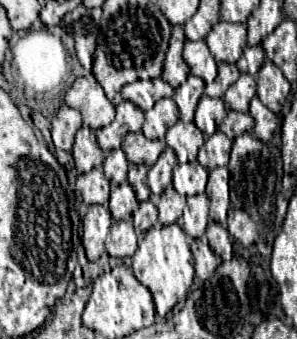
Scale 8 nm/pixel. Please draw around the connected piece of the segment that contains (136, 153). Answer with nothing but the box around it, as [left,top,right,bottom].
[122,131,166,167]

